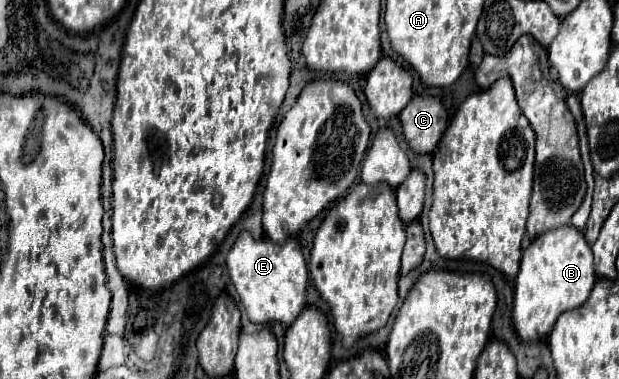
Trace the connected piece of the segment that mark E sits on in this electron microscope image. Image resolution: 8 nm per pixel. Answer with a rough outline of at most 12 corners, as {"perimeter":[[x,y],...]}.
{"perimeter":[[243,231],[227,269],[251,323],[291,325],[307,305],[295,237]]}

